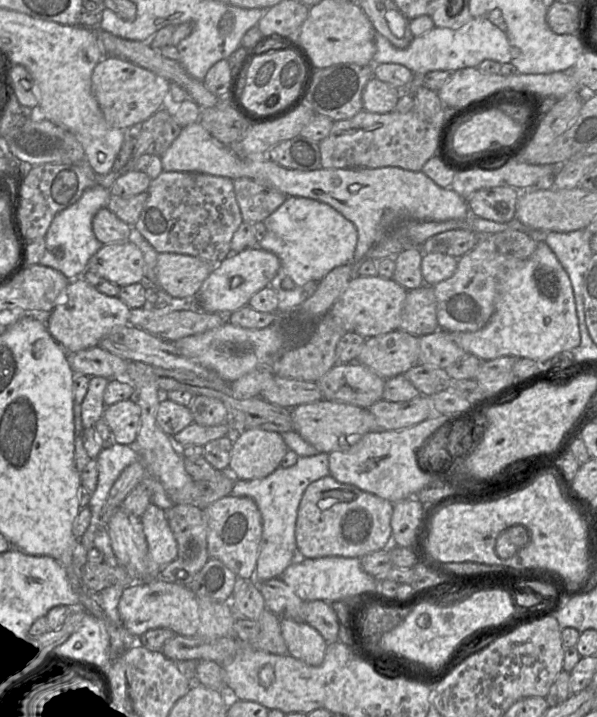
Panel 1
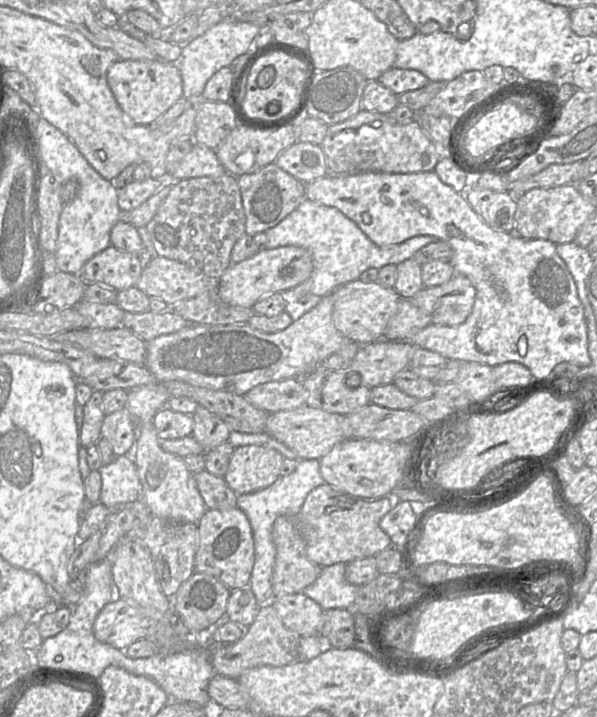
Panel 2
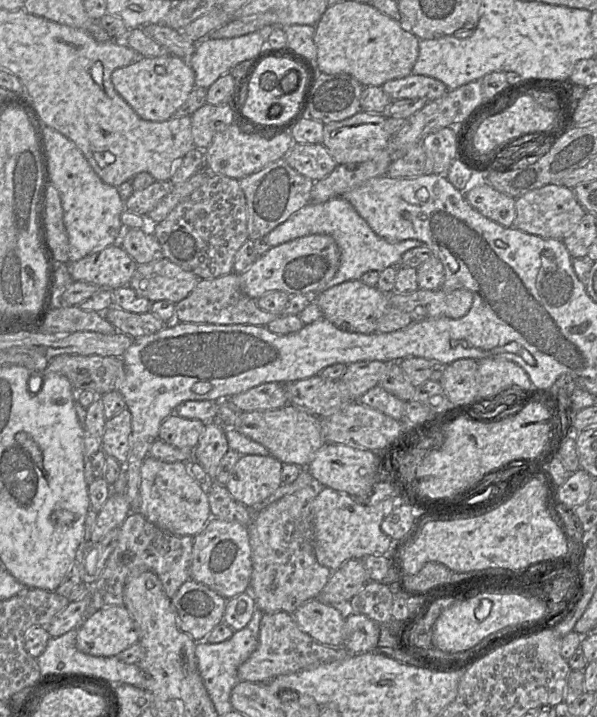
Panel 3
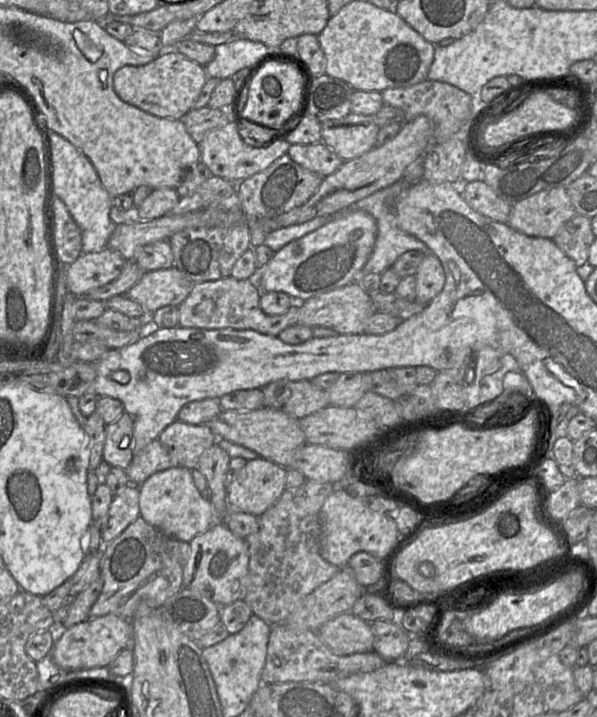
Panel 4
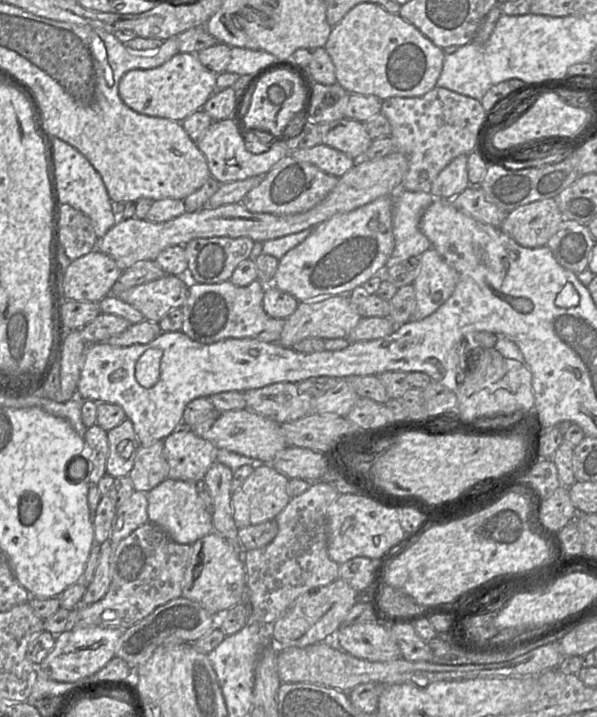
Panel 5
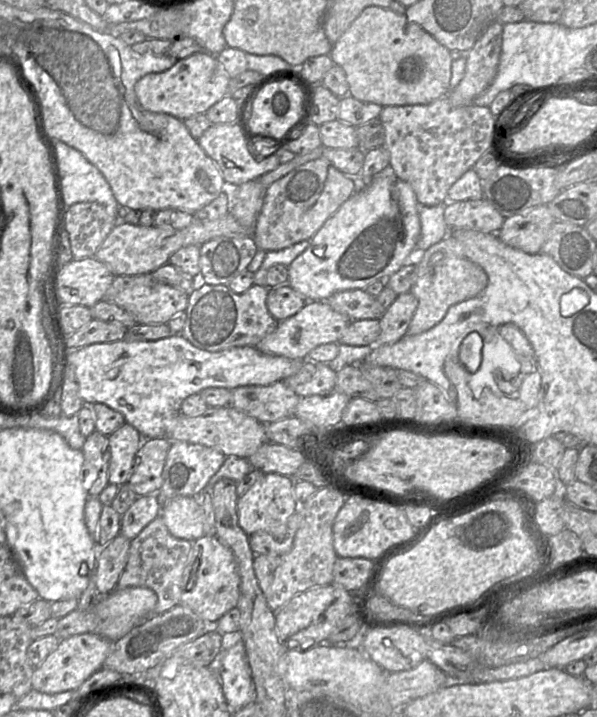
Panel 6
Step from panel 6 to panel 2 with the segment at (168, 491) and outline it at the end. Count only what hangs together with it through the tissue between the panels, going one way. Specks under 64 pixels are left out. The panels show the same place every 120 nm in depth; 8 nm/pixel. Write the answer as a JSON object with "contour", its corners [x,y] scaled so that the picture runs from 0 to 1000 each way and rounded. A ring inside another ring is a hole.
{"contour":[[[275,568],[258,580],[256,591],[270,614],[298,612],[322,607],[325,587],[322,579]]]}

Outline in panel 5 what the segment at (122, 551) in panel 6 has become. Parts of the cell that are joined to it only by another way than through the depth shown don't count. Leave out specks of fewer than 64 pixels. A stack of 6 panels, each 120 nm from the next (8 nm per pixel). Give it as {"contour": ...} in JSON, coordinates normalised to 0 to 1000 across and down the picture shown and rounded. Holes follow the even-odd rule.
{"contour":[[[181,752],[168,759],[168,773],[157,805],[136,835],[134,844],[152,844],[166,838],[179,827],[184,813],[184,777],[189,762]]]}

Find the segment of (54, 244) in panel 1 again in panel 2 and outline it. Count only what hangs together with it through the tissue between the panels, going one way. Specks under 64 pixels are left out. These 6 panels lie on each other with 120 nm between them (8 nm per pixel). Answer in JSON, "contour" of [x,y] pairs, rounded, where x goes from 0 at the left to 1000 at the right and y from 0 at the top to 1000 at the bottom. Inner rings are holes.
{"contour":[[[69,163],[57,183],[74,237],[82,237],[99,255],[116,250],[127,250],[132,255],[127,275],[102,294],[90,357],[97,378],[134,382],[147,363],[186,342],[186,319],[204,305],[196,264],[157,237],[109,187],[77,166]]]}

